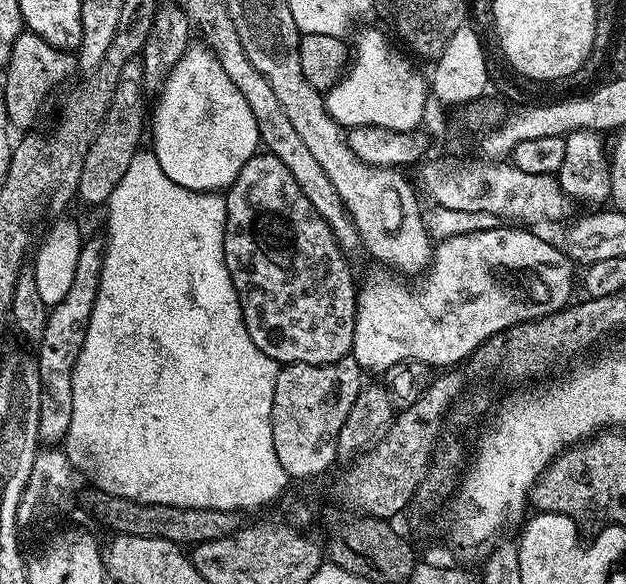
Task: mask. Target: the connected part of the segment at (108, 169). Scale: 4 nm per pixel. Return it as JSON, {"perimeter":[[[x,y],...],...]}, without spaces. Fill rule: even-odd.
{"perimeter":[[[135,57],[124,64],[124,72],[120,72],[120,84],[116,84],[116,92],[112,92],[112,104],[108,104],[108,116],[104,116],[104,124],[100,132],[96,132],[96,140],[92,140],[88,156],[84,156],[84,172],[80,172],[77,193],[79,199],[101,207],[112,196],[112,188],[120,184],[124,172],[128,172],[132,156],[136,156],[143,145],[142,129],[148,126],[148,102],[146,106],[145,96],[142,63]]]}

